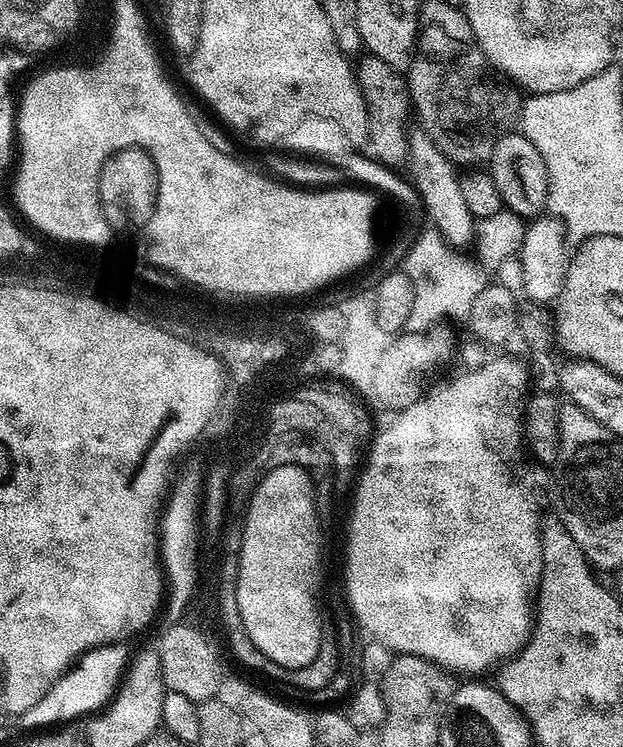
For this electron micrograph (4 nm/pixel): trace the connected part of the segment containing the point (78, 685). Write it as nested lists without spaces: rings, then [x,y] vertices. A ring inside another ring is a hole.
[[[106,644],[100,648],[92,648],[83,654],[80,659],[67,670],[64,675],[56,680],[54,686],[44,692],[34,707],[27,709],[19,715],[19,723],[28,730],[34,730],[36,726],[50,728],[84,714],[89,715],[103,709],[115,695],[121,678],[126,670],[130,652],[123,644]]]

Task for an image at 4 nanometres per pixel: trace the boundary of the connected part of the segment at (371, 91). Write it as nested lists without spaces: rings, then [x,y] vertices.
[[[371,54],[361,55],[360,58],[360,61],[355,61],[354,75],[362,90],[364,105],[368,107],[367,151],[373,159],[383,164],[403,165],[408,151],[404,119],[410,116],[410,97],[405,77],[397,69],[382,62],[382,58]]]

